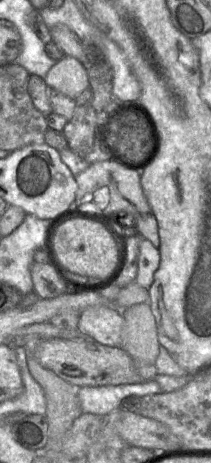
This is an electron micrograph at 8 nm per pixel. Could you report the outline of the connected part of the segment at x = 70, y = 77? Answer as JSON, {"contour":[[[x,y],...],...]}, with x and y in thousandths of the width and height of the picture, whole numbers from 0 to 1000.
{"contour":[[[332,121],[270,132],[223,156],[209,175],[232,190],[351,216],[422,190],[408,149],[374,130]]]}

